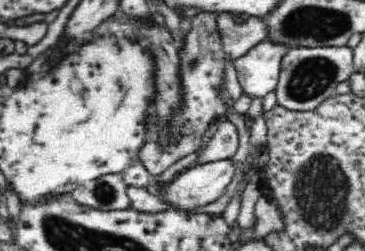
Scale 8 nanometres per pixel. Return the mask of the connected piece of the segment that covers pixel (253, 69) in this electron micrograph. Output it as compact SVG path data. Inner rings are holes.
M260 42L235 61L236 77L244 96L262 98L274 92L280 59L288 49L282 44Z

